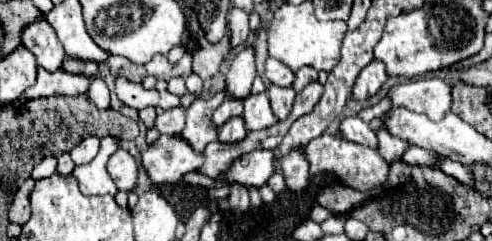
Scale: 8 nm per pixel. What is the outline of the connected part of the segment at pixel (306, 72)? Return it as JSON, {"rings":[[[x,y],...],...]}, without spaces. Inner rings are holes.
{"rings":[[[301,67],[297,73],[295,73],[295,83],[293,83],[293,89],[299,93],[303,91],[303,87],[311,81],[317,81],[317,71],[313,67]]]}

